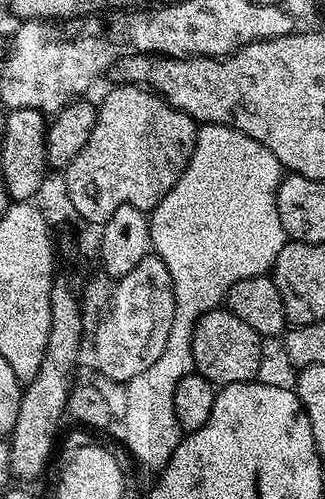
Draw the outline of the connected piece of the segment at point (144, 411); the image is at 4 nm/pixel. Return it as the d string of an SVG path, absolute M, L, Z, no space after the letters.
M206 123L196 134L196 148L182 177L162 197L157 207L150 212L152 225L152 251L166 261L170 269L172 288L176 298L174 325L166 341L166 349L150 369L127 383L128 400L124 423L124 439L136 459L153 473L168 466L173 453L182 442L182 428L176 415L174 399L176 386L182 377L193 374L192 336L196 333L196 322L207 311L217 310L225 302L228 291L238 281L255 275L271 272L276 265L278 253L282 253L286 236L282 217L276 204L276 191L280 188L282 168L269 147L263 147L254 137L237 131L235 127L224 127L220 123Z

